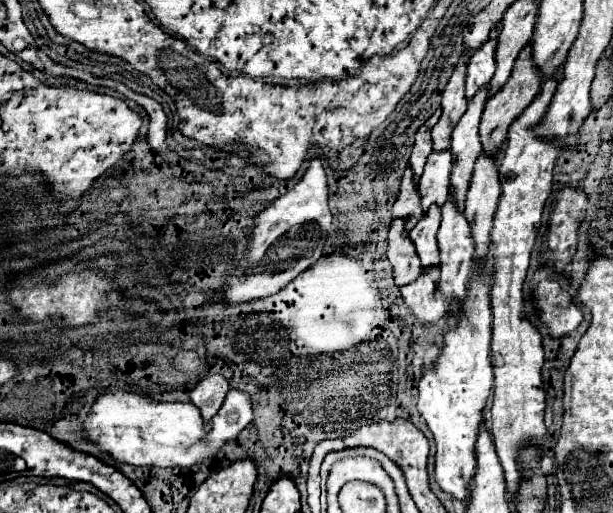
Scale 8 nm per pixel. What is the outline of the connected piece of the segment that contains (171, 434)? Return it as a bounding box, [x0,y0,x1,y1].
[83,389,253,467]

